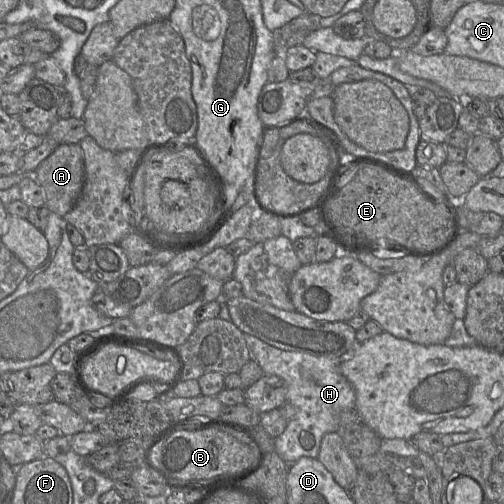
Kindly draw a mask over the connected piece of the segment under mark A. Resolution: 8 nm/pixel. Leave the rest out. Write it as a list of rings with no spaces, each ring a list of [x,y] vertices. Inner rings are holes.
[[[59,144],[33,172],[43,188],[45,206],[63,217],[77,202],[84,184],[84,155],[77,144]]]

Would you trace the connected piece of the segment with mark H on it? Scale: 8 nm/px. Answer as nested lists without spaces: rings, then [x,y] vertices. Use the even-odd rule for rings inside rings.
[[[243,333],[250,359],[257,361],[263,374],[275,375],[286,384],[286,401],[296,409],[284,432],[274,439],[274,451],[287,464],[301,457],[317,458],[323,436],[339,432],[339,415],[355,409],[355,390],[340,370],[342,358],[315,356],[309,353],[288,351],[273,347],[259,338]]]

